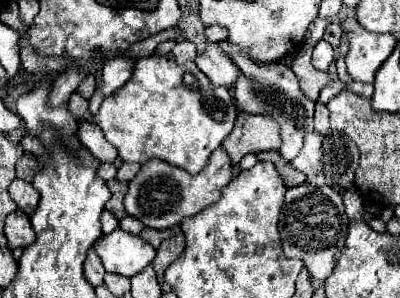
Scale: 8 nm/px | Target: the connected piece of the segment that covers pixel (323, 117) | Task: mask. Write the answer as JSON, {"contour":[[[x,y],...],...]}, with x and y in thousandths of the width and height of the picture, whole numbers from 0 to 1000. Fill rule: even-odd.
{"contour":[[[808,346],[788,352],[788,440],[818,446],[823,440],[823,372]]]}

